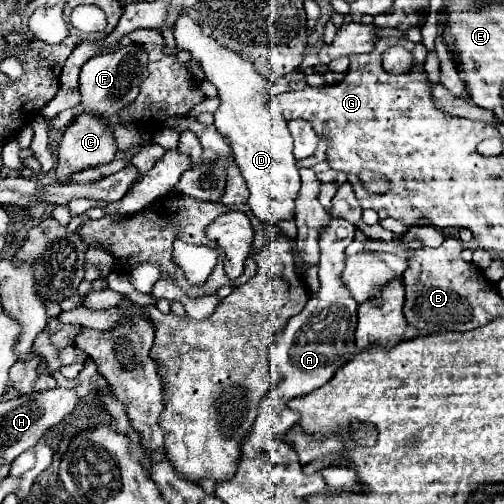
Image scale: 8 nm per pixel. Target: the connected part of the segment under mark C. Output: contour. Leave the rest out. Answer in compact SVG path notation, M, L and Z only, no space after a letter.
M80 114L64 132L62 142L58 146L58 166L56 166L56 178L58 182L70 182L72 174L84 168L94 168L94 166L104 166L112 162L116 156L116 146L114 146L114 136L112 128L106 126L106 122L90 116L90 114Z

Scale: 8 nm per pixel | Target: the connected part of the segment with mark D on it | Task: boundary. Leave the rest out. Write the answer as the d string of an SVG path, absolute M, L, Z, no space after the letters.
M182 12L174 24L174 38L180 50L188 50L200 62L208 80L218 88L220 106L214 112L214 126L232 146L234 160L248 184L248 206L266 226L278 226L284 220L294 220L294 200L300 190L300 176L292 154L292 136L280 108L272 102L270 84L254 70L252 62L242 60L236 52L218 44L212 36L202 34L198 24Z

